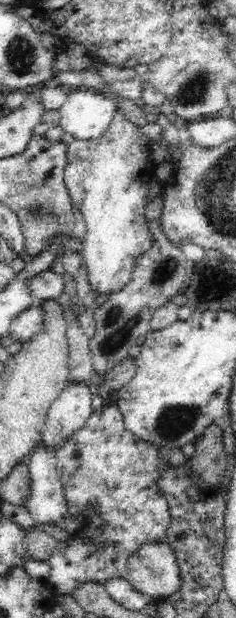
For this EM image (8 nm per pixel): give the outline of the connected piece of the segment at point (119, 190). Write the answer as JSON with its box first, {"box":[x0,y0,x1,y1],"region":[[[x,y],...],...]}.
{"box":[64,113,156,295],"region":[[[115,113],[112,123],[98,139],[76,139],[67,143],[67,164],[64,172],[66,190],[86,222],[84,248],[81,255],[87,266],[86,284],[96,295],[119,292],[131,280],[131,271],[138,259],[152,247],[153,239],[145,212],[148,203],[149,182],[154,178],[156,165],[149,157],[152,142],[146,139],[135,124]]]}

